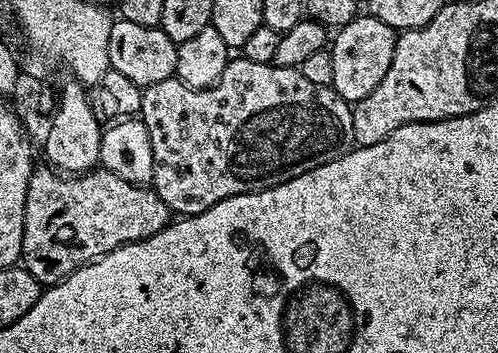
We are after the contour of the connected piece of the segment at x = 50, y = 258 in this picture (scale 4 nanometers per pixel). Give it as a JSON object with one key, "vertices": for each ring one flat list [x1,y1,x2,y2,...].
{"vertices":[[36,167,29,178,29,190,27,191,27,197,25,198,23,254,21,257,22,267,26,268,29,274,33,274,33,278,37,278,40,285,50,286,57,283,59,280,64,280,68,274,76,272,82,264,90,264,91,261,99,259,99,257,105,255,106,252,111,252,114,248,120,248,122,244,132,244,138,240,149,238,153,234,157,234,163,228,166,228,168,224,172,223,173,213,171,208,165,206,165,202,161,202,161,198,155,192,154,187,125,181,124,178,119,178,117,174,113,174,106,170,92,170,82,174,71,174,66,176,60,174,54,167,46,167,47,168]]}

